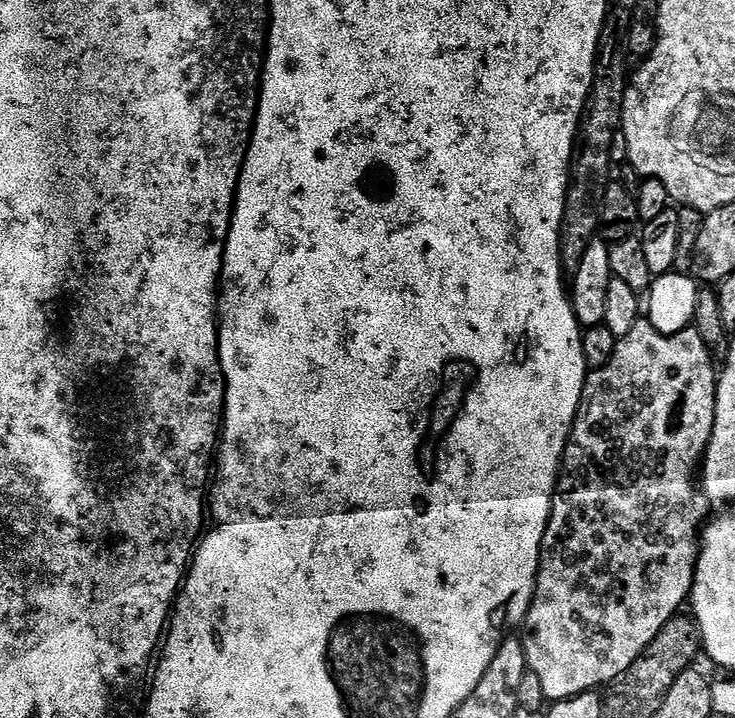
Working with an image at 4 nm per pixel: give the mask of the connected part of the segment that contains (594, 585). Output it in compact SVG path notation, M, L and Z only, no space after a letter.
M642 318L630 330L630 334L619 337L614 350L614 358L606 362L606 366L589 371L580 405L576 411L576 421L572 424L572 433L568 436L568 444L564 447L564 459L556 490L552 493L552 513L546 526L544 541L540 547L540 565L536 575L536 593L532 595L532 604L524 615L522 639L524 653L529 672L538 674L542 682L542 694L545 701L555 702L569 700L583 692L595 692L605 686L616 683L620 677L638 662L638 658L658 638L662 626L670 622L672 617L685 607L692 594L692 583L696 573L696 557L698 541L702 536L704 508L706 501L698 487L698 465L704 459L704 452L712 440L714 418L716 417L716 385L718 368L714 363L706 342L702 342L702 334L698 334L695 326L684 328L678 334L662 334L654 330L647 318Z

